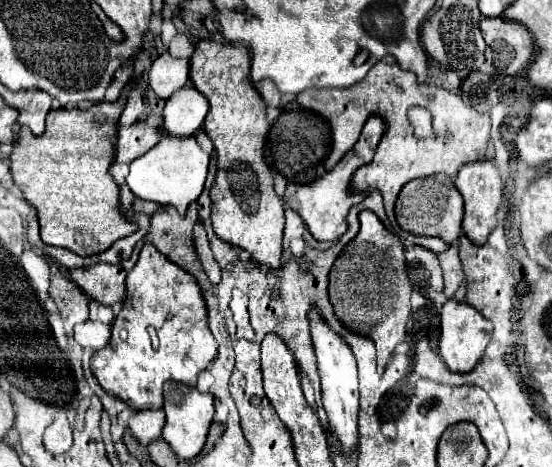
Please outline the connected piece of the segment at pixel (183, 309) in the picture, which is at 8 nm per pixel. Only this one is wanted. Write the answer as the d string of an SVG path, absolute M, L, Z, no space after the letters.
M149 241L143 245L135 267L127 275L127 297L123 301L121 313L115 317L111 341L105 349L105 358L95 354L91 359L91 366L97 369L99 385L123 399L133 409L159 409L163 407L163 393L161 387L165 381L179 381L185 385L195 385L197 375L209 367L209 363L217 355L217 341L207 325L207 305L193 275L181 271L179 265L169 263Z

